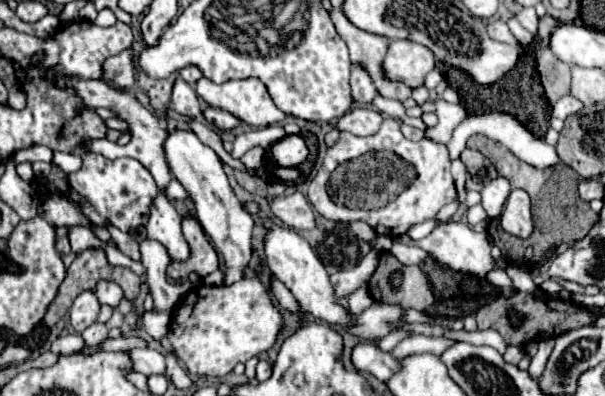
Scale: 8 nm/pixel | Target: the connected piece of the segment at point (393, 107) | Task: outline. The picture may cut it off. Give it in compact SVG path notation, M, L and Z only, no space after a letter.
M378 96L378 98L376 98L372 104L376 106L376 110L380 110L380 112L386 112L386 114L390 114L390 116L400 119L405 124L414 126L423 131L427 130L427 127L421 118L411 118L406 115L404 108L402 108L402 104L400 104L400 101L386 100L386 98Z

